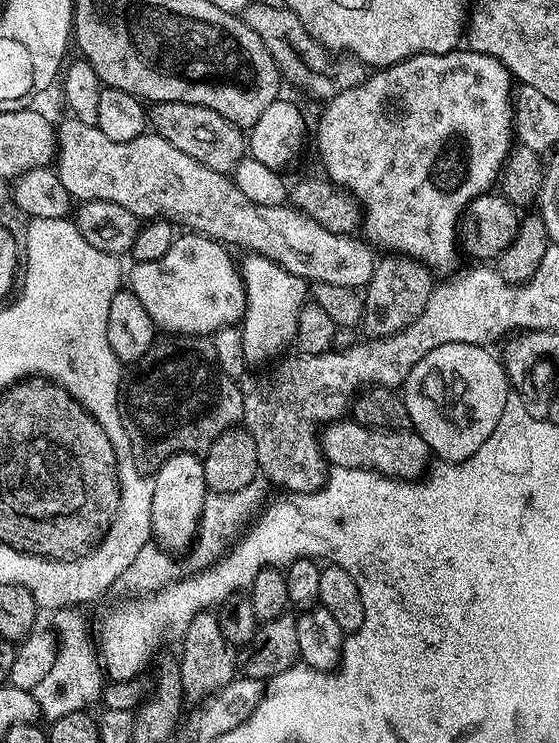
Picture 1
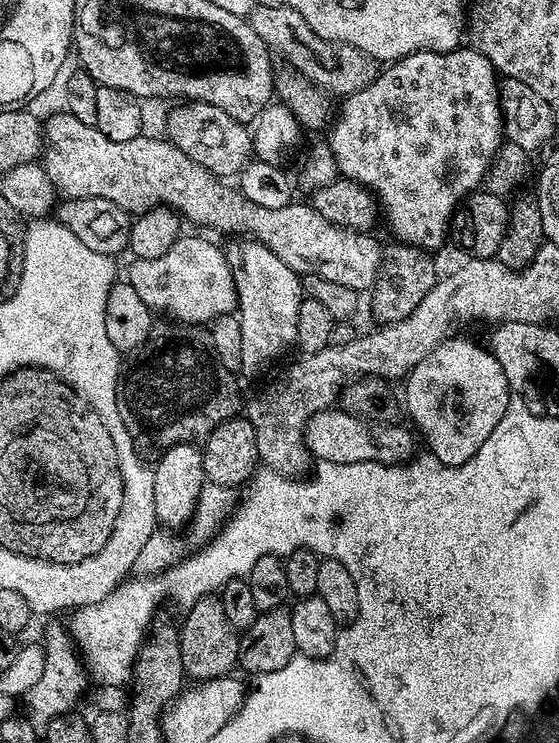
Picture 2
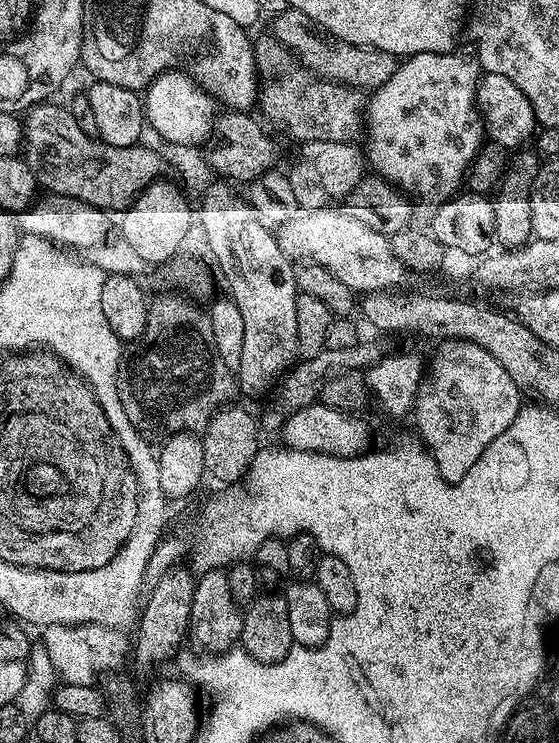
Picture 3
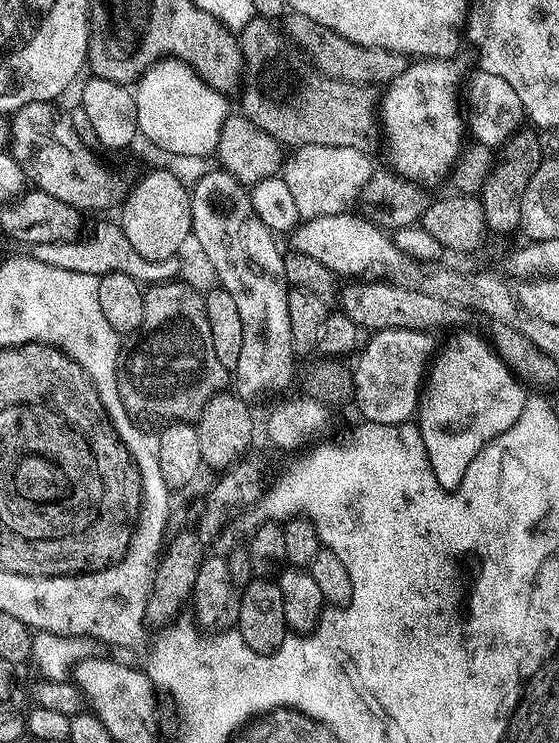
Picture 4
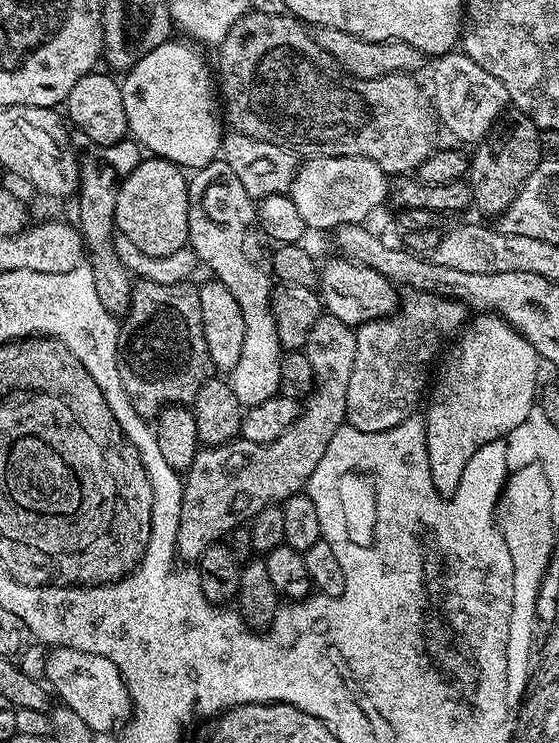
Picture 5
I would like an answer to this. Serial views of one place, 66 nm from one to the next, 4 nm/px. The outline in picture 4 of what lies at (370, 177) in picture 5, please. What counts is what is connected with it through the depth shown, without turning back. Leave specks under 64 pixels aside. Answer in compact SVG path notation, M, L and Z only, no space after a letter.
M302 146L287 153L282 169L301 221L353 211L372 181L374 165L367 151L350 146Z

